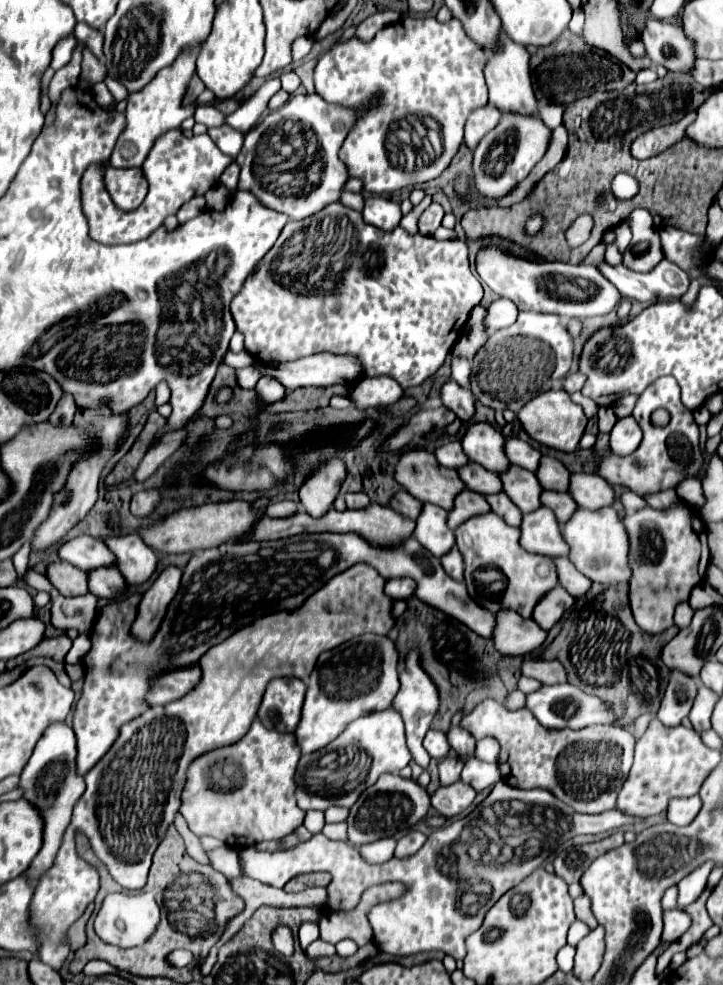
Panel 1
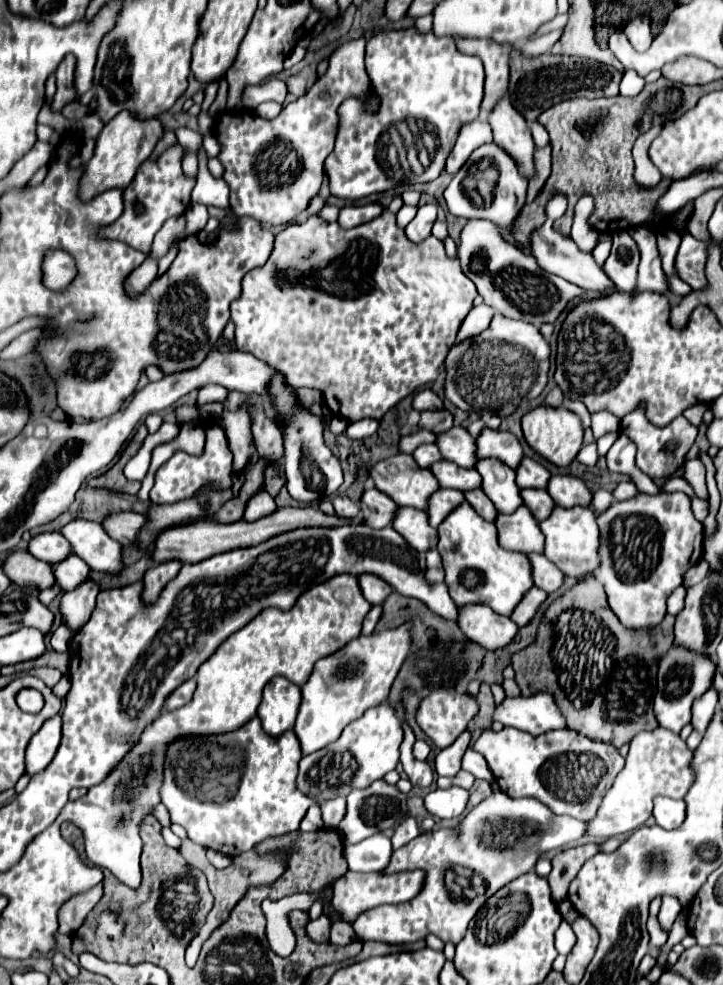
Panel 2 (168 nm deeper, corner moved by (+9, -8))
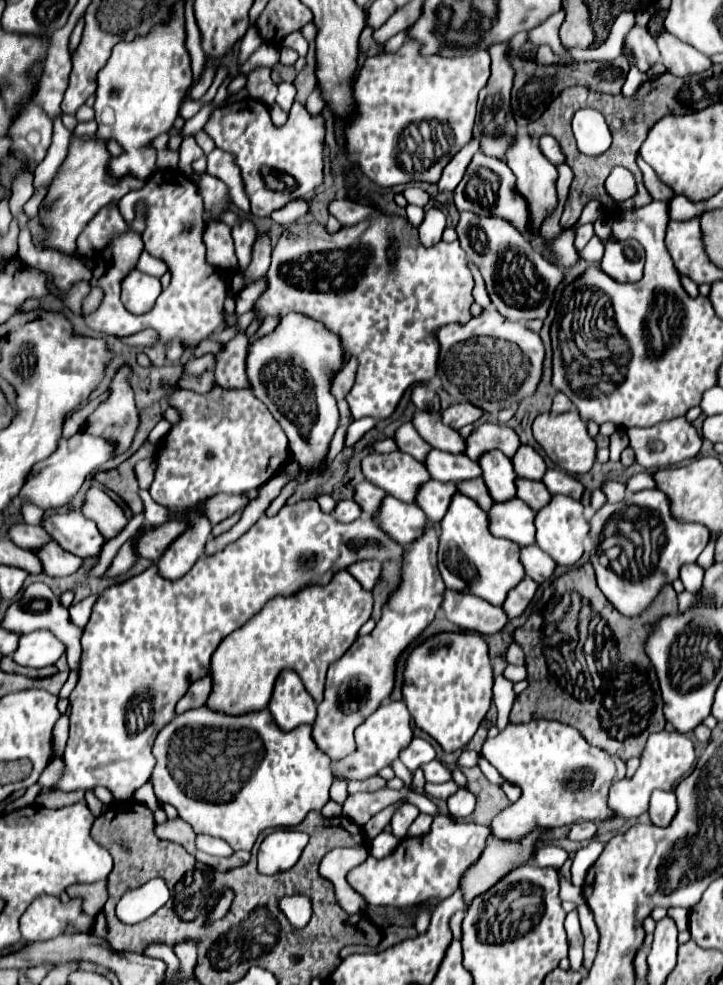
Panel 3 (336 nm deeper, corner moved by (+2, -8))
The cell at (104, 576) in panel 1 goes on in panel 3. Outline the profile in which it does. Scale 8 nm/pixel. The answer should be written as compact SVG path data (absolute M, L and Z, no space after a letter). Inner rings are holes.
M50 541L46 549L38 549L36 555L42 559L44 573L50 577L68 577L76 573L84 563L84 559L76 557L74 553L66 553L60 545L56 545L56 541Z

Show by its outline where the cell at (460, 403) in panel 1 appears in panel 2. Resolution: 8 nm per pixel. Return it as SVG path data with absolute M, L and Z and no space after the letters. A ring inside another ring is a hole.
M423 389L413 397L413 409L415 411L427 411L427 409L443 409L443 401L431 391Z

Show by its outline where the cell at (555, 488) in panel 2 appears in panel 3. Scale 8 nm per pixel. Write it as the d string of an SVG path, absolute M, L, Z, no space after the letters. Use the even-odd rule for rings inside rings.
M548 469L546 471L546 477L542 479L542 483L548 487L548 491L552 495L568 495L572 499L582 499L582 493L584 493L584 487L578 479L574 479L572 475L564 473L562 469Z

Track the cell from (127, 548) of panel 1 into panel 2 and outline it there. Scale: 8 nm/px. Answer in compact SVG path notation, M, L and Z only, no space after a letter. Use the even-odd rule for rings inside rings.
M73 519L61 529L61 535L69 541L71 551L79 555L91 569L105 573L119 573L123 569L123 547L113 541L99 523Z

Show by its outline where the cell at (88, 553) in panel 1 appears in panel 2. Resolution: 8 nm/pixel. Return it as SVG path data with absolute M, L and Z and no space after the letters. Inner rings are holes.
M39 533L29 541L27 551L45 563L59 563L71 555L71 547L63 539L61 533Z

